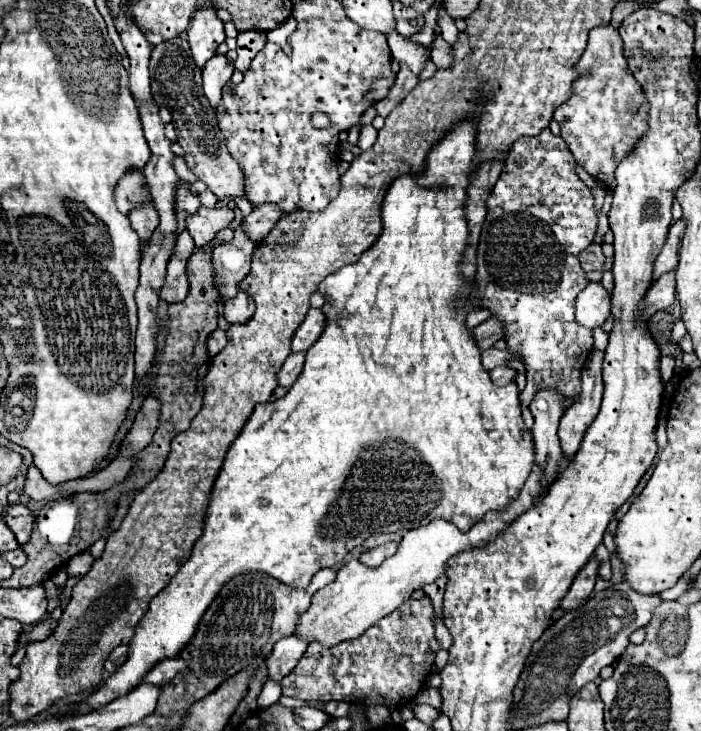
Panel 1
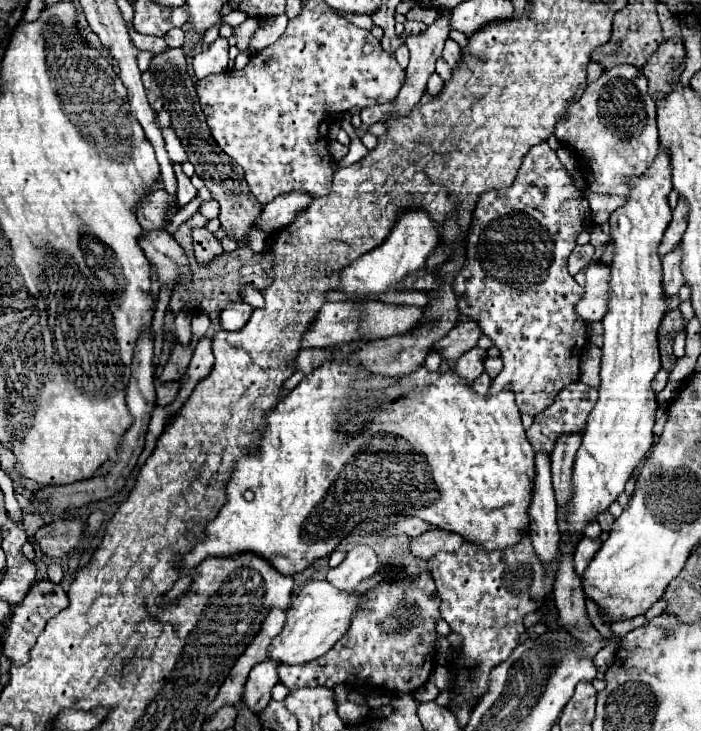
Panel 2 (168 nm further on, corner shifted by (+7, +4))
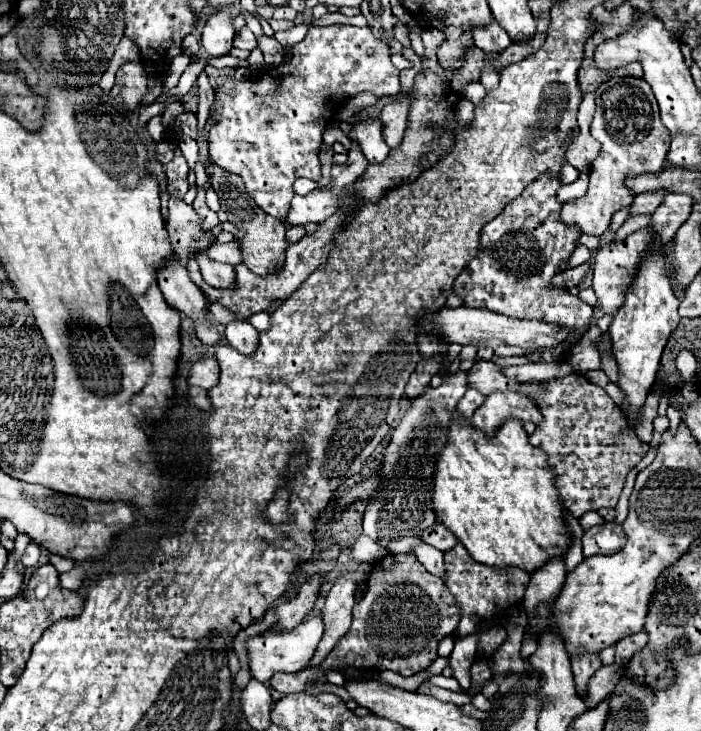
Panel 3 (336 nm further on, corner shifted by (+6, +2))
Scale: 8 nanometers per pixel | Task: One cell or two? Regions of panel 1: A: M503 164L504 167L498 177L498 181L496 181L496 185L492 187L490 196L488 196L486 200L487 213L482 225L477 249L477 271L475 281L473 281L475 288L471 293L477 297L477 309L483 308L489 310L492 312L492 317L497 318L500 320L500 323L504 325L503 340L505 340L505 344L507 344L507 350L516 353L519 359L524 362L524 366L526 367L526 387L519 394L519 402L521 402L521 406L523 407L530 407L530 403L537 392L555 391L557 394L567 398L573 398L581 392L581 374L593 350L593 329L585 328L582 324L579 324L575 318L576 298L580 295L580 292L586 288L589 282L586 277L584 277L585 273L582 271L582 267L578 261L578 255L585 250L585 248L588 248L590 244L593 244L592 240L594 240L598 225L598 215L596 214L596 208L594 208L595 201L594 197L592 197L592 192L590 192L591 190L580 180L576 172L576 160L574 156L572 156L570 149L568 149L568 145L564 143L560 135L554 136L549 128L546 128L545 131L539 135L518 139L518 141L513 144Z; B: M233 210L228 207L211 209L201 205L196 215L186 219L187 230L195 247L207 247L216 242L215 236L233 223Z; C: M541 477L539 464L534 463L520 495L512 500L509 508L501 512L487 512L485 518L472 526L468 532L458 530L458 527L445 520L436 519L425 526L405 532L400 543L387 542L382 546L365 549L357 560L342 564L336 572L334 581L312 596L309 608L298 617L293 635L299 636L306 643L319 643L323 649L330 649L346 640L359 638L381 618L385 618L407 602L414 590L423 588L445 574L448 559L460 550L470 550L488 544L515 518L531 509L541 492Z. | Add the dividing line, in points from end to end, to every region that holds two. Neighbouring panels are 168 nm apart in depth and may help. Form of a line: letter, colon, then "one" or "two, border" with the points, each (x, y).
A: one
B: one
C: two, border (399, 543), (395, 551), (376, 567), (369, 567), (357, 560)

